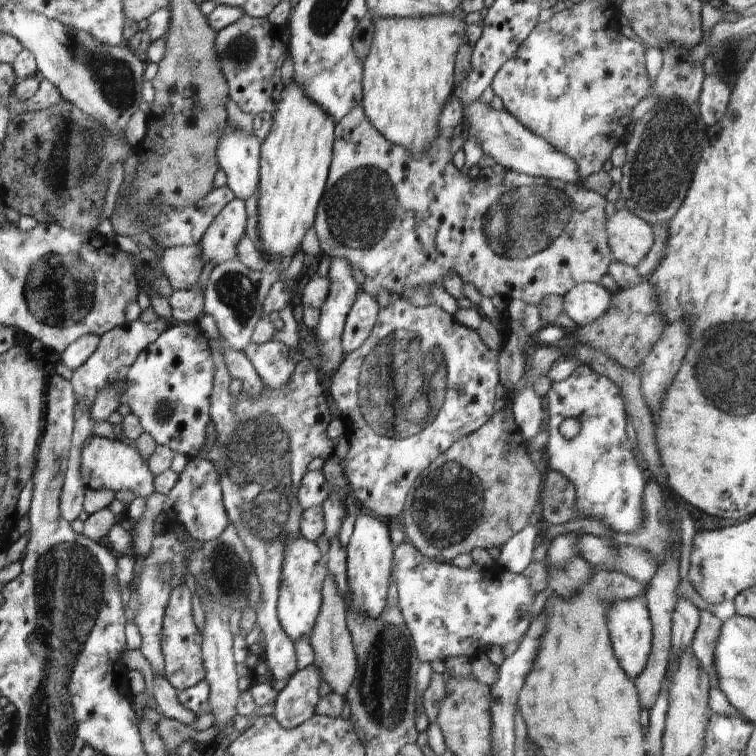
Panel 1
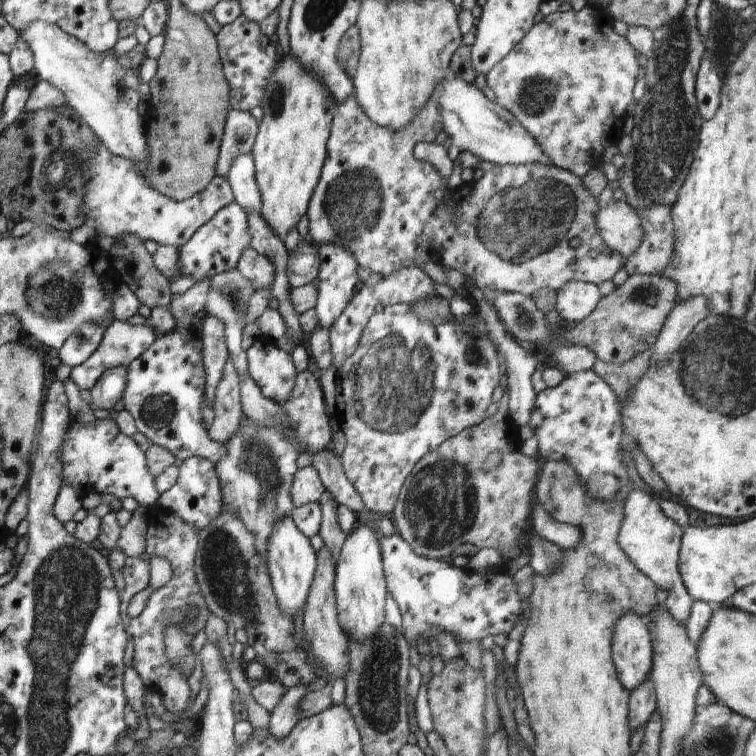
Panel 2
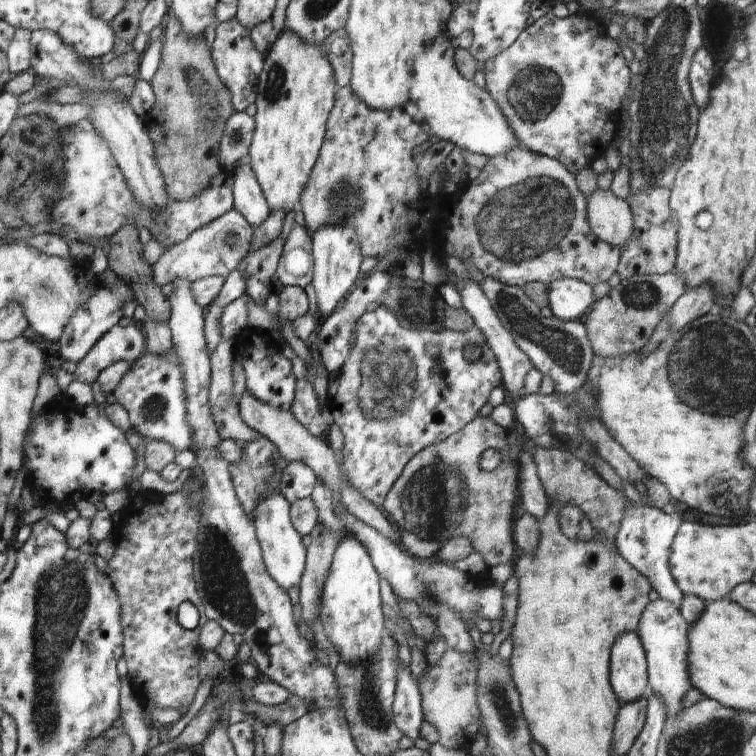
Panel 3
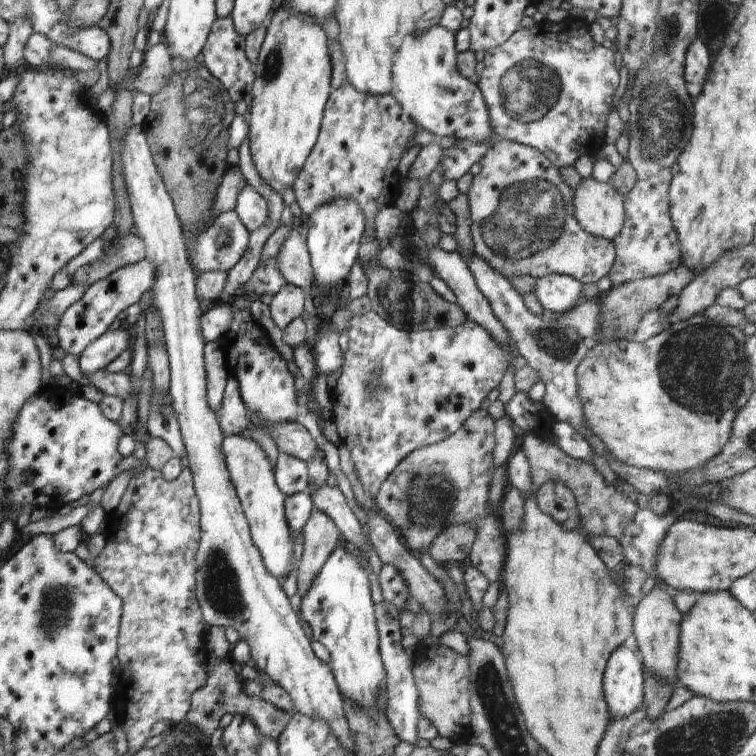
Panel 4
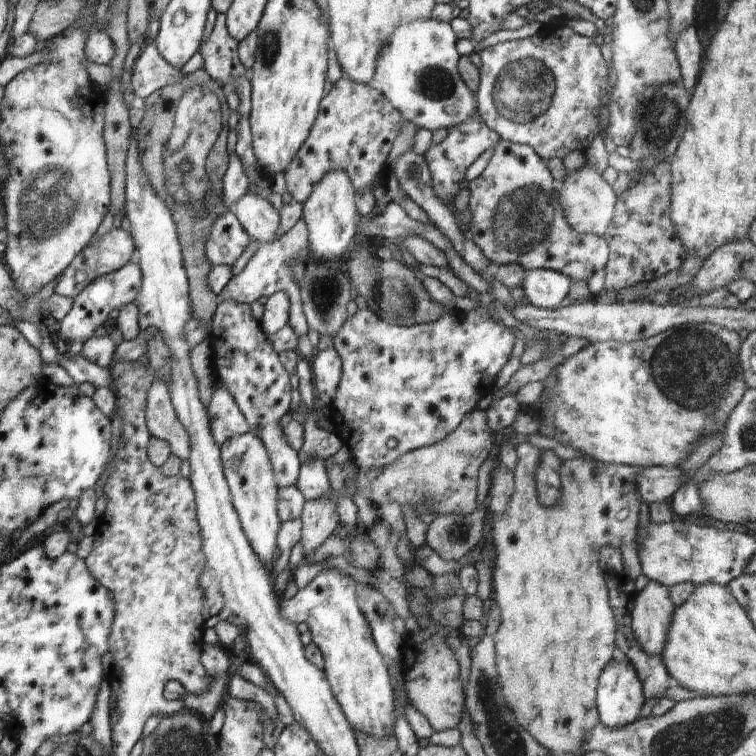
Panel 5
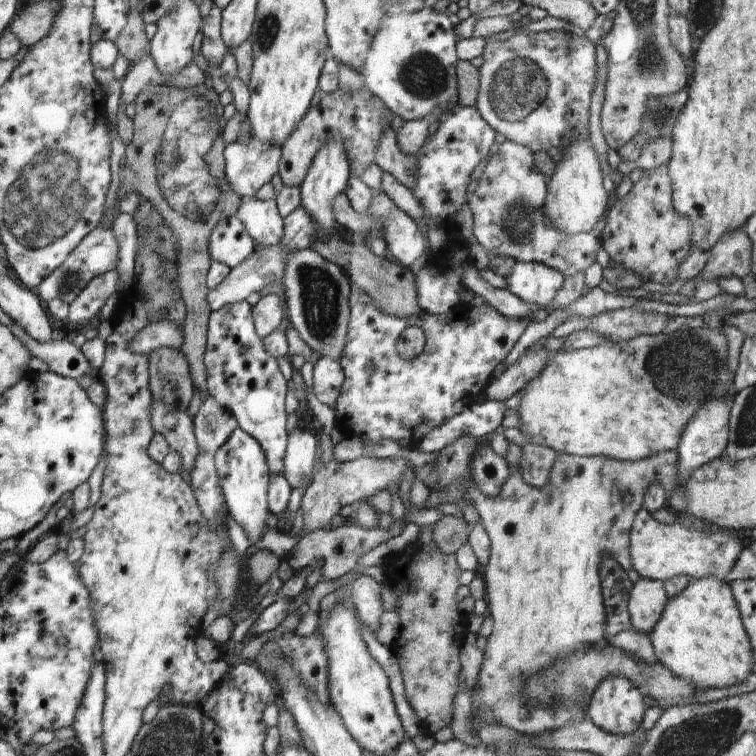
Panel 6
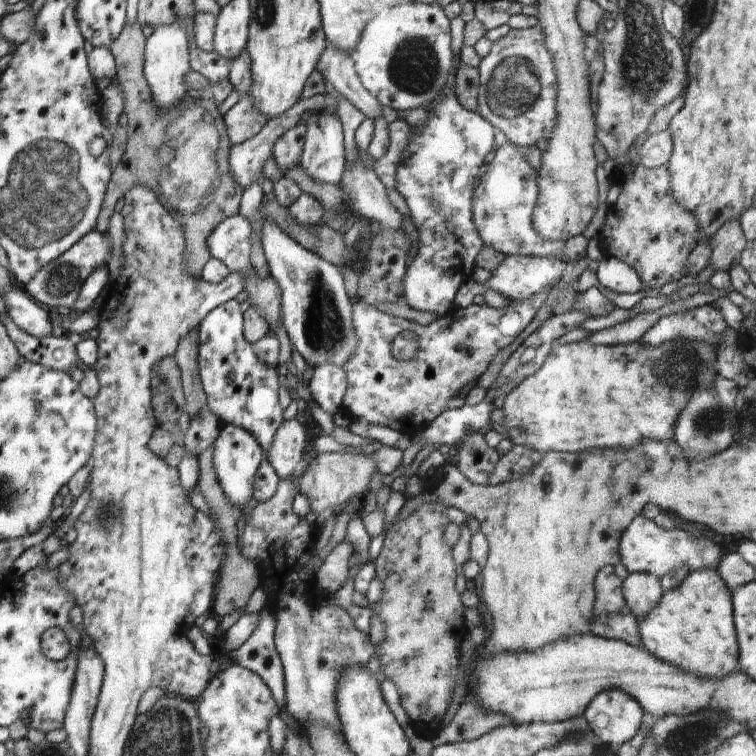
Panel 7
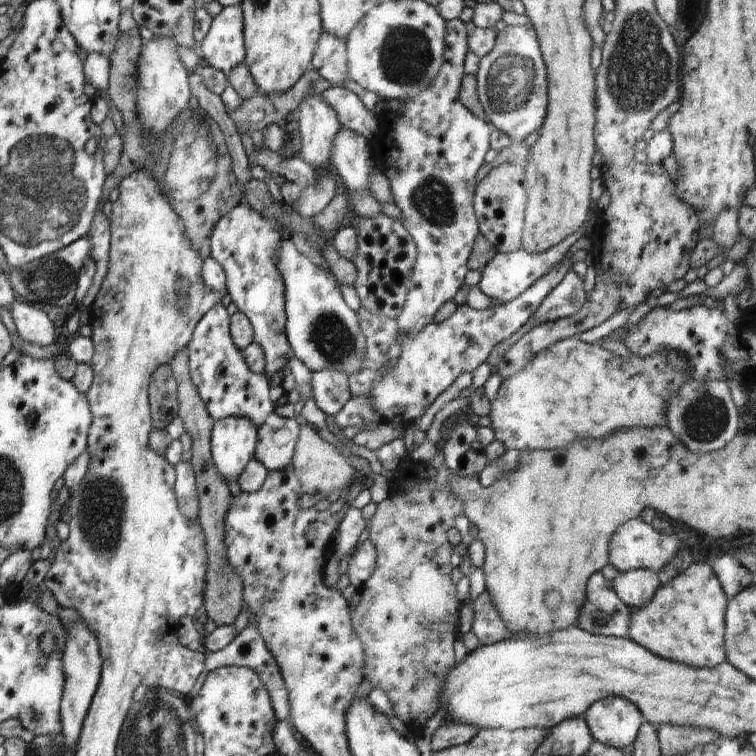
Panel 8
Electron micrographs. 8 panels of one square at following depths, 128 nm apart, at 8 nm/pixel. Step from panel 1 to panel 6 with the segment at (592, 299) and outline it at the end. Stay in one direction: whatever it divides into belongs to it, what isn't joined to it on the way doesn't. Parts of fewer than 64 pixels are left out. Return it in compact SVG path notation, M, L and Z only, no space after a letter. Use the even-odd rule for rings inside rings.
M516 261L510 274L505 276L506 286L509 291L512 291L514 296L520 298L530 306L535 307L538 311L544 313L550 306L556 292L560 290L564 282L564 276L555 268L546 266L537 262L522 262Z

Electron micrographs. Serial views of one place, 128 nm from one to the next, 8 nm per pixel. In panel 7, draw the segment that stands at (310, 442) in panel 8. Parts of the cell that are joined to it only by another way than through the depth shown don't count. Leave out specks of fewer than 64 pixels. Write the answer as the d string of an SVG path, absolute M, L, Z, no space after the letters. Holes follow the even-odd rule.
M346 451L341 453L317 452L299 481L299 492L307 496L311 510L318 514L326 509L337 513L354 496L362 498L365 495L369 490L370 477L375 470L378 468L368 455L356 455Z

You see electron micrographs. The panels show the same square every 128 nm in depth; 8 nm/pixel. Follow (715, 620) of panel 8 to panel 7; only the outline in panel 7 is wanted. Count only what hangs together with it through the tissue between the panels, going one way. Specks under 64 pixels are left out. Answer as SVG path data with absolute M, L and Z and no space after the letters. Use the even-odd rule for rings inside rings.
M704 567L689 573L680 586L663 593L660 602L638 623L641 644L656 658L701 677L722 678L739 670L732 592L716 570Z

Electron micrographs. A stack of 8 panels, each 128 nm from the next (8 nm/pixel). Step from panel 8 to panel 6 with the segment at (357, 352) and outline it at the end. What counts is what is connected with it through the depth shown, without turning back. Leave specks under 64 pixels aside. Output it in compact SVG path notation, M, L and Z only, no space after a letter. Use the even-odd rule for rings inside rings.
M245 198L236 209L235 215L256 243L275 247L280 242L283 218L279 215L274 199L261 201L258 198ZM312 248L300 249L287 254L282 283L288 306L287 318L298 336L314 352L318 352L320 358L338 361L347 341L347 326L352 307L349 302L351 284L346 273Z

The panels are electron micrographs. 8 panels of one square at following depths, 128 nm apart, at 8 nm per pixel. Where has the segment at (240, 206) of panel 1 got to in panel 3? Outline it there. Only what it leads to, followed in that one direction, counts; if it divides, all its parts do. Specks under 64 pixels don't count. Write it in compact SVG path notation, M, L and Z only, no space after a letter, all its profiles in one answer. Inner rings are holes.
M235 208L230 209L216 220L195 230L186 240L166 248L159 259L150 265L154 284L161 287L178 277L187 278L191 282L218 275L226 278L250 252L254 231L253 226L240 212Z

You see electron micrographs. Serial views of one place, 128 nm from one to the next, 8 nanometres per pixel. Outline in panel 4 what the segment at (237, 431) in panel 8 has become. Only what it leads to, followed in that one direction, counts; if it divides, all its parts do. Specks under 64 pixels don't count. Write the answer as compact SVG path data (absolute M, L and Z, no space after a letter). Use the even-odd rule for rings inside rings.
M226 435L223 441L223 454L228 473L234 482L236 494L246 516L252 541L260 555L266 570L279 581L286 579L290 571L296 568L294 562L294 541L290 534L290 526L286 519L285 499L275 482L272 464L260 449L256 440L244 438L242 435Z

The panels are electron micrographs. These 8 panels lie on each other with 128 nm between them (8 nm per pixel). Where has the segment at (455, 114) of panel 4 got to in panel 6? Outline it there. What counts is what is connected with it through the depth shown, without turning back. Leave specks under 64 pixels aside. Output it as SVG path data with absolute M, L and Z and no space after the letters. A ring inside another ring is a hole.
M422 7L420 10L412 11L409 13L396 13L395 15L384 16L381 20L380 26L376 31L376 34L372 37L372 42L370 43L367 57L365 58L364 64L360 68L360 72L363 74L363 79L366 84L366 87L369 89L372 94L375 94L383 103L385 108L396 114L396 116L400 116L404 121L413 121L416 119L423 119L424 116L430 114L434 108L437 106L446 106L445 111L451 109L448 106L448 102L452 99L452 97L457 95L457 70L456 63L459 59L456 54L456 36L455 30L453 28L452 23L450 23L450 19L448 19L448 15L446 13L440 13L435 11L432 7Z

